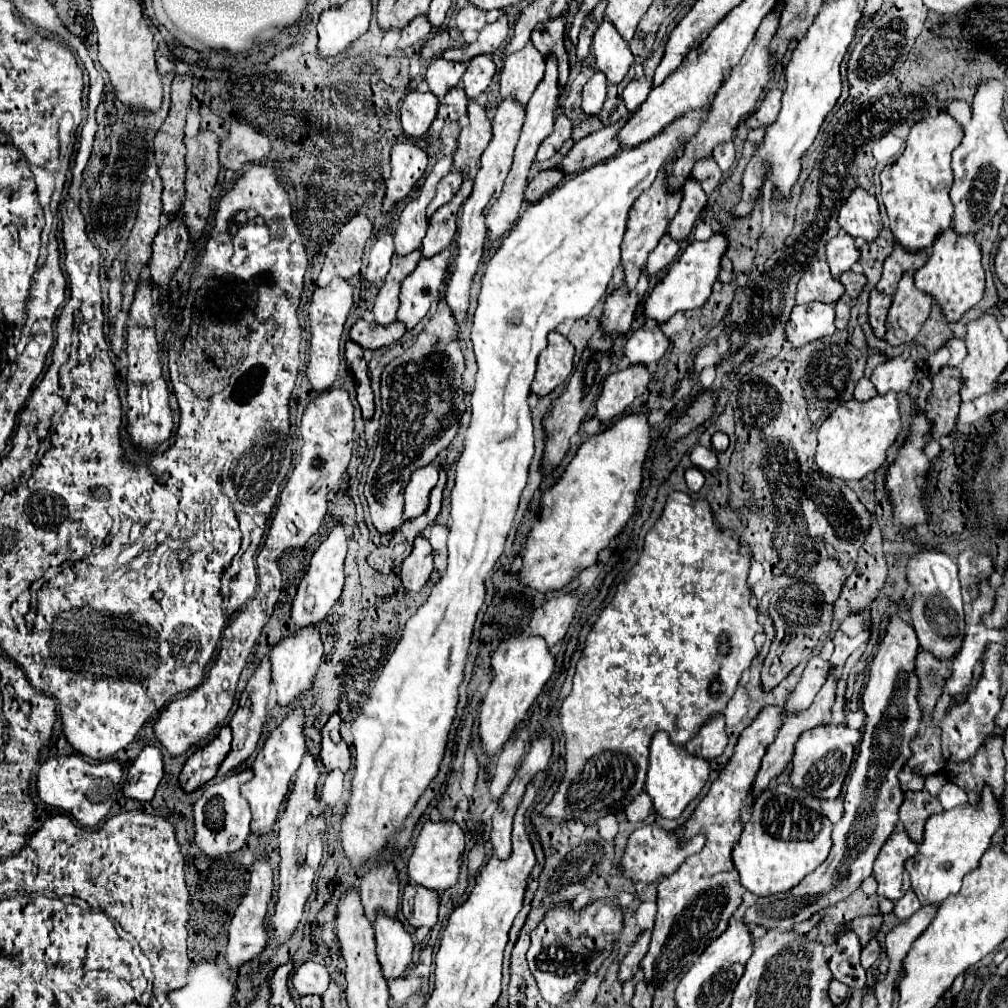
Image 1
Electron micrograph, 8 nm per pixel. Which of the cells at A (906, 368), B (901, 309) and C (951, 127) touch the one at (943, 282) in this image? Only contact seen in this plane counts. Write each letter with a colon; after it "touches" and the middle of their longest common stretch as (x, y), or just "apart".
A: apart
B: touches (921, 290)
C: touches (939, 234)

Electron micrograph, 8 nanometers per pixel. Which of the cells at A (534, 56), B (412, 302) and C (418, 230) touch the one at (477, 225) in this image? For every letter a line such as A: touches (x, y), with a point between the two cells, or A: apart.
A: touches (514, 98)
B: touches (445, 281)
C: apart

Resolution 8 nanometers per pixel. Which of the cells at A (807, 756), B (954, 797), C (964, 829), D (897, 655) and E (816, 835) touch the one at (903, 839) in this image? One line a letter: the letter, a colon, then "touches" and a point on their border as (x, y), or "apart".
A: apart
B: apart
C: touches (905, 865)
D: touches (880, 848)
E: apart

